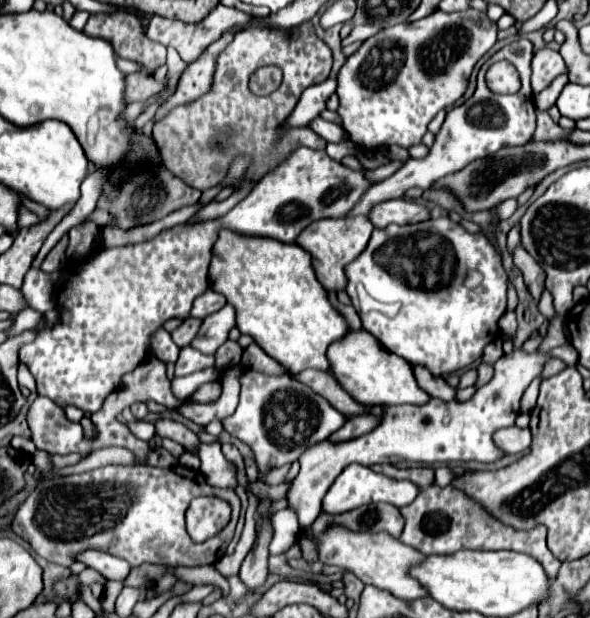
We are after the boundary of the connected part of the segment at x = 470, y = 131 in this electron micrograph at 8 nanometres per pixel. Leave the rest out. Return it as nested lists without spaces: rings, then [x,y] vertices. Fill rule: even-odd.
[[[523,37],[515,43],[505,45],[495,55],[491,55],[485,61],[485,65],[479,69],[477,89],[475,89],[473,97],[447,111],[447,117],[445,117],[439,133],[435,135],[435,143],[429,147],[429,153],[423,159],[409,159],[403,165],[403,169],[399,169],[395,175],[391,175],[391,177],[383,179],[379,185],[373,185],[371,189],[367,189],[363,199],[347,215],[367,215],[373,205],[377,205],[379,201],[403,197],[403,193],[409,187],[429,189],[431,183],[435,183],[437,179],[463,169],[465,165],[469,165],[471,161],[475,161],[479,157],[489,157],[505,145],[525,145],[535,133],[535,105],[533,105],[533,91],[531,91],[531,85],[529,85],[531,57],[533,57],[533,45],[531,45],[529,39],[523,39]],[[501,59],[505,59],[505,61],[509,61],[517,67],[517,71],[521,75],[519,93],[497,95],[497,93],[491,93],[487,89],[487,85],[483,81],[485,71],[489,69],[491,63],[501,61]]]

